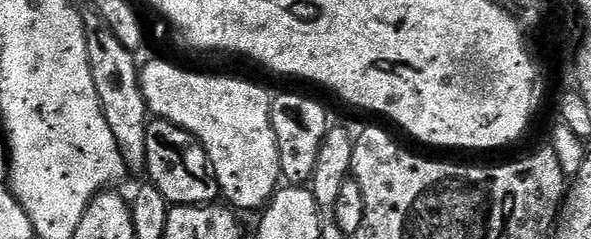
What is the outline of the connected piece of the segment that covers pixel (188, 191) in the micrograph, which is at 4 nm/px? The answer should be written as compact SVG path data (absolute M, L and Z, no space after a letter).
M154 120L149 123L147 128L147 162L145 173L150 176L148 178L149 185L155 186L161 194L163 194L167 200L167 203L173 204L174 206L208 206L217 203L220 198L220 191L218 189L218 181L214 175L214 171L210 169L210 161L206 155L206 149L201 146L196 140L196 136L192 136L182 126L177 126L175 122L164 122L161 120Z

